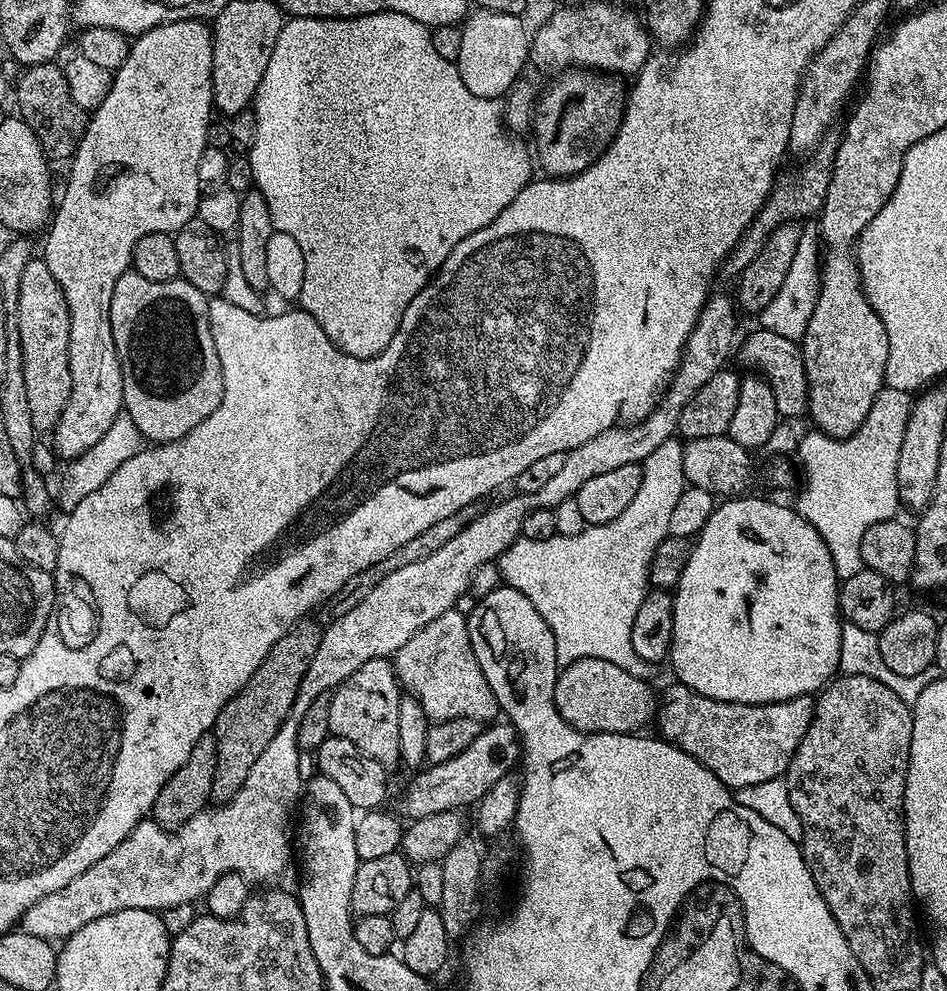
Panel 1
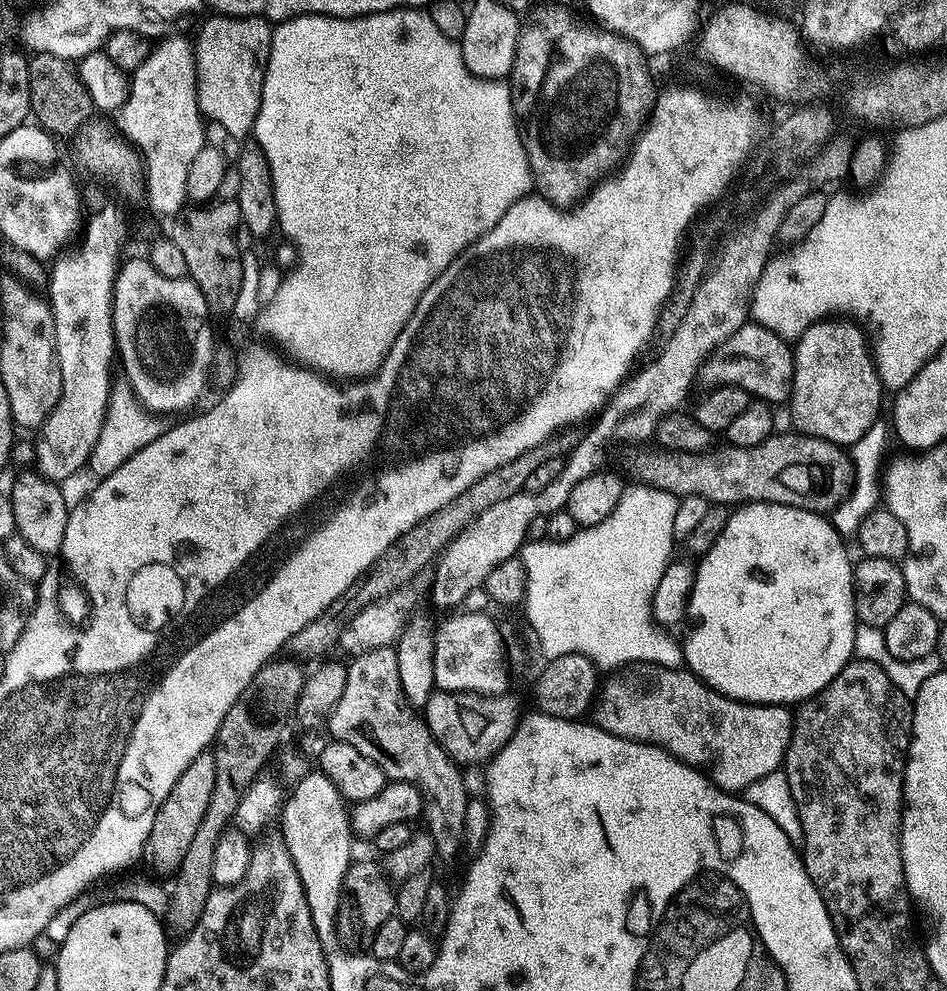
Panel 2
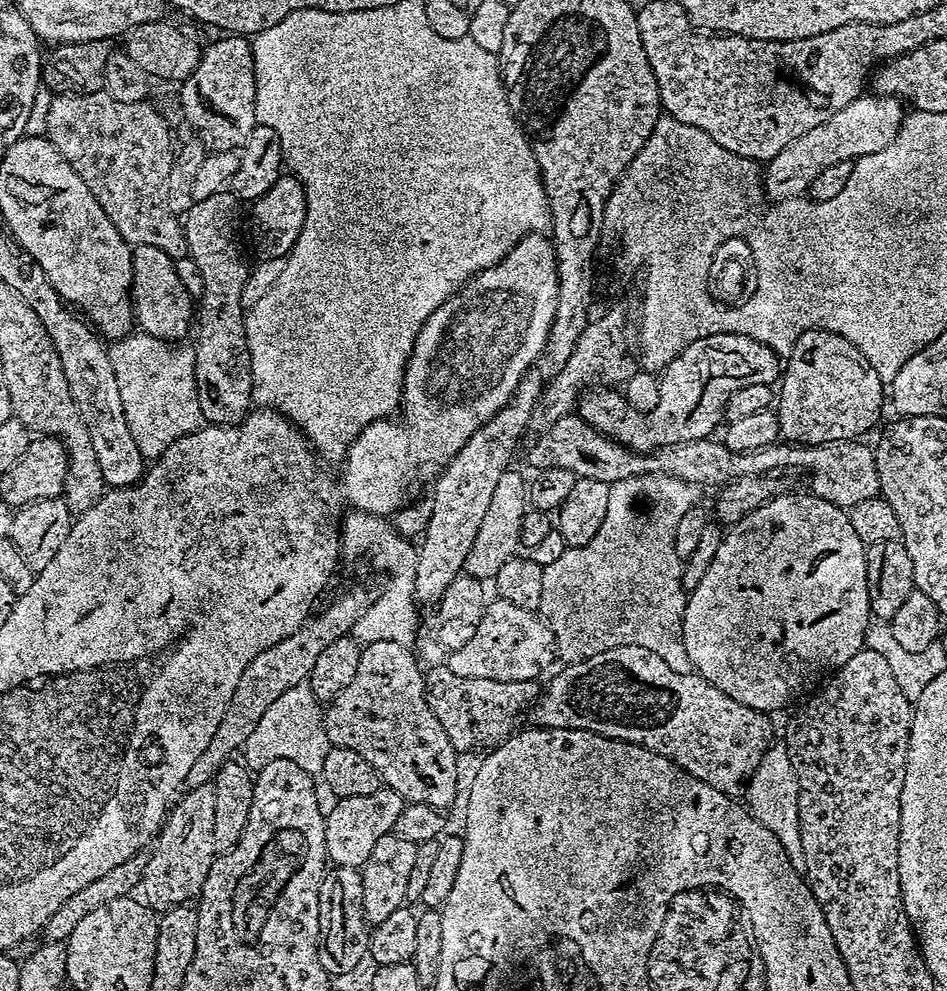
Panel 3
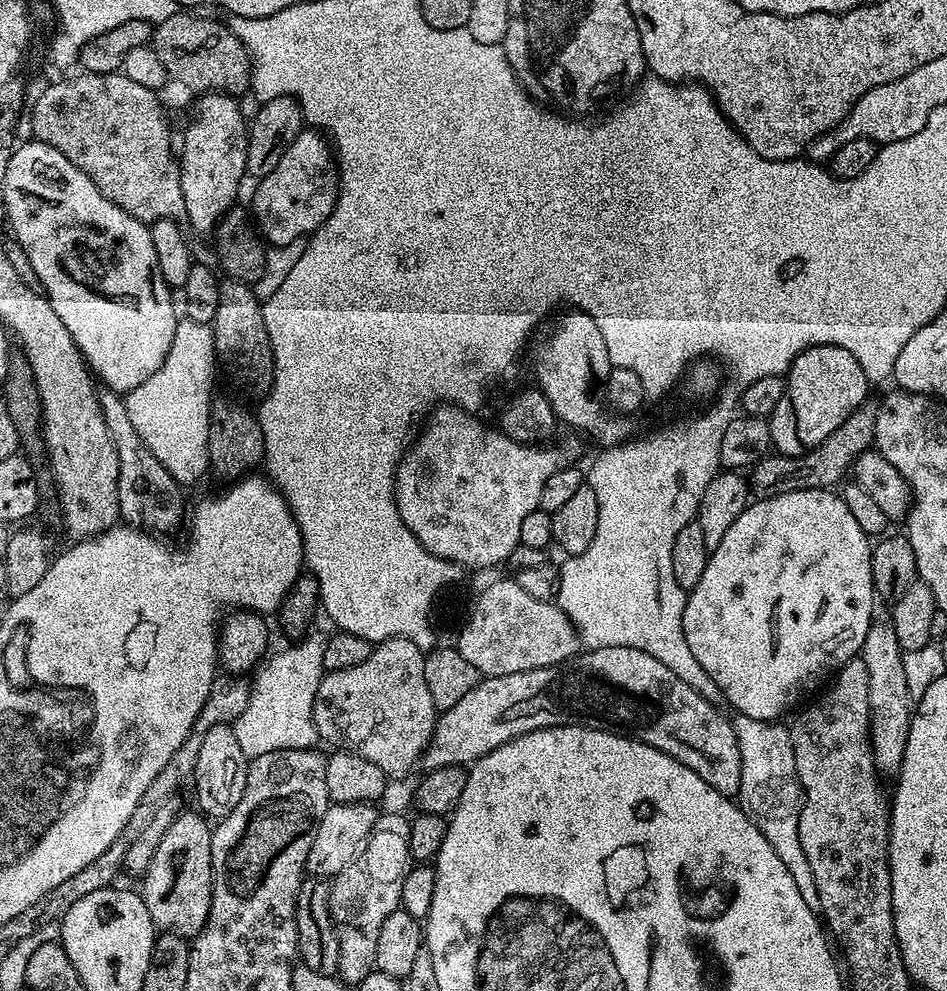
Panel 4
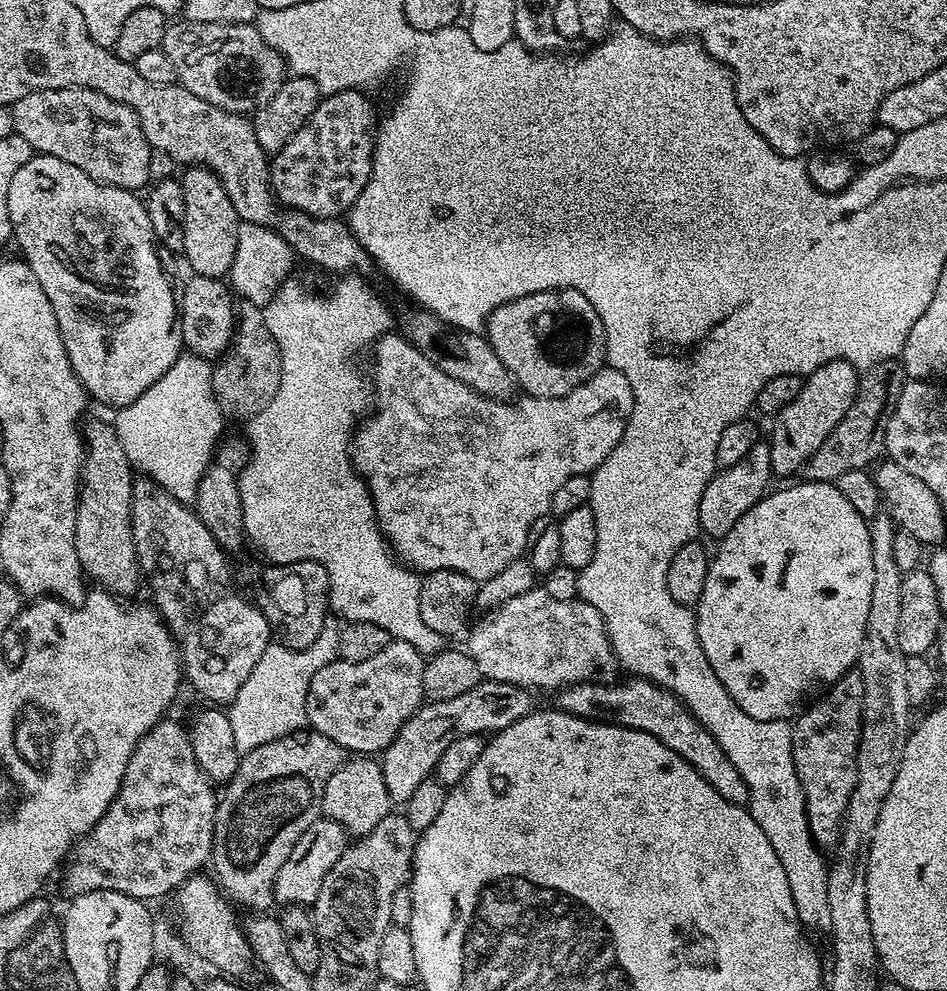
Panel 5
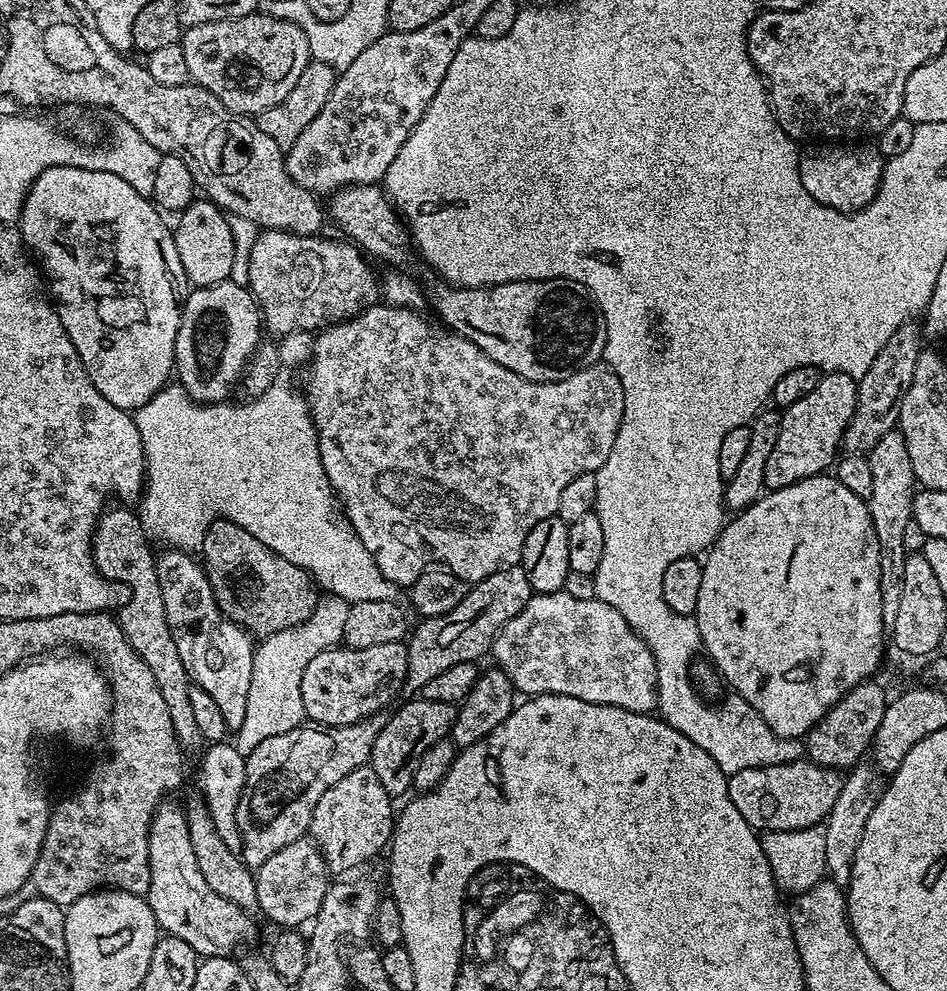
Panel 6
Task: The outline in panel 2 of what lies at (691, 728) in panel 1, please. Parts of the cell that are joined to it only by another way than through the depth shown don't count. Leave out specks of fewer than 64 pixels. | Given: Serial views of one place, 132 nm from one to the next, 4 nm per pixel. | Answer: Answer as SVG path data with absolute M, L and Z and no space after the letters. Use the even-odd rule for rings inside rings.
M637 662L635 664L626 664L622 668L609 671L605 676L608 677L605 680L603 677L599 681L590 707L591 723L595 724L597 728L614 734L618 738L636 740L640 744L653 744L656 748L661 748L663 752L670 753L674 758L682 761L683 764L688 764L691 768L696 768L699 772L704 773L723 792L731 792L733 794L743 793L754 782L758 782L758 778L766 778L766 774L777 771L784 763L784 755L792 737L794 716L783 704L746 704L742 700L732 700L728 696L723 696L722 693L714 691L710 686L703 684L696 675L685 670L683 667L667 668L666 666L658 666L657 664L641 664Z

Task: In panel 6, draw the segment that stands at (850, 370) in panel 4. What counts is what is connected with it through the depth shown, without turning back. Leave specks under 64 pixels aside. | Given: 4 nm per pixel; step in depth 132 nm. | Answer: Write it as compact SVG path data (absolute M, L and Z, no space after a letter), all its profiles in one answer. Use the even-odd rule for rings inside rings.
M829 372L821 375L818 386L814 386L814 390L810 390L810 394L806 394L806 398L798 398L798 402L783 409L778 430L778 442L774 442L774 450L770 450L770 459L766 461L765 489L785 488L794 482L802 482L811 476L827 473L833 467L842 448L844 431L854 414L857 383L858 381L853 376L845 372Z

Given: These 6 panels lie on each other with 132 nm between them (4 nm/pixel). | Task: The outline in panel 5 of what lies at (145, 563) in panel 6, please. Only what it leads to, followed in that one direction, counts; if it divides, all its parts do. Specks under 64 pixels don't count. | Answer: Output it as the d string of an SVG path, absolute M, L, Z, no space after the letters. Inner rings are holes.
M92 420L83 425L84 468L80 472L80 497L76 507L76 525L74 526L74 550L78 554L78 562L89 581L97 580L99 587L112 593L117 598L128 598L142 588L140 563L134 550L134 534L132 533L132 486L134 469L126 458L126 450L122 450L122 442L118 438L115 427L104 420Z

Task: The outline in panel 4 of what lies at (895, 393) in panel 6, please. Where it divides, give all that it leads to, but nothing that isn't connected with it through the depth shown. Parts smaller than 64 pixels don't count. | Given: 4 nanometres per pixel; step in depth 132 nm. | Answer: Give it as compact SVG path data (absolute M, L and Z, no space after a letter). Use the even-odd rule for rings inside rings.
M865 402L830 434L818 446L814 446L807 456L782 456L769 454L752 465L750 469L750 492L757 500L774 498L778 494L786 494L794 490L814 490L815 488L835 489L845 479L844 475L853 471L856 460L873 447L876 439L877 405Z

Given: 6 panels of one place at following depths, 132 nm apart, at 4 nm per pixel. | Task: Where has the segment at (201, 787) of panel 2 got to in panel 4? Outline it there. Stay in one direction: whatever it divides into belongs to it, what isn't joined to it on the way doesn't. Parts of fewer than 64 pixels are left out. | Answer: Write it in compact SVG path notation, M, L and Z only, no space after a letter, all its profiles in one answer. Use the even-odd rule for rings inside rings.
M191 811L182 813L164 833L159 833L152 861L142 876L142 895L152 923L160 932L173 932L185 938L194 938L204 929L212 901L212 828L199 811Z

